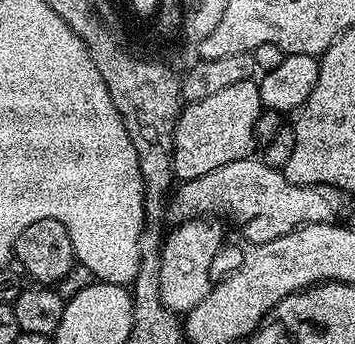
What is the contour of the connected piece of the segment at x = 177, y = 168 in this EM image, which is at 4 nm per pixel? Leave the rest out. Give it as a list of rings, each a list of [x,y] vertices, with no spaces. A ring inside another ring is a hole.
[[[255,79],[237,82],[236,85],[217,92],[210,98],[202,98],[202,102],[185,103],[173,136],[173,177],[180,182],[202,178],[202,174],[210,174],[210,170],[218,170],[218,166],[226,166],[226,162],[245,159],[251,153],[248,151],[256,144],[254,122],[258,122],[261,110],[260,86]]]

